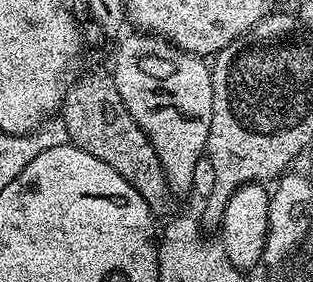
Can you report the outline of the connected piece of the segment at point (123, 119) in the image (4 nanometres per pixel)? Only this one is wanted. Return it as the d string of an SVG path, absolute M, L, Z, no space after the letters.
M97 69L94 73L84 73L70 84L59 110L70 142L87 151L87 155L95 155L95 159L107 163L107 167L119 171L119 175L123 175L123 179L127 179L127 183L131 183L131 187L143 195L154 214L167 212L171 190L159 163L159 155L151 139L141 130L139 123L135 123L131 111L127 111L113 82L112 72L105 70L104 73Z

